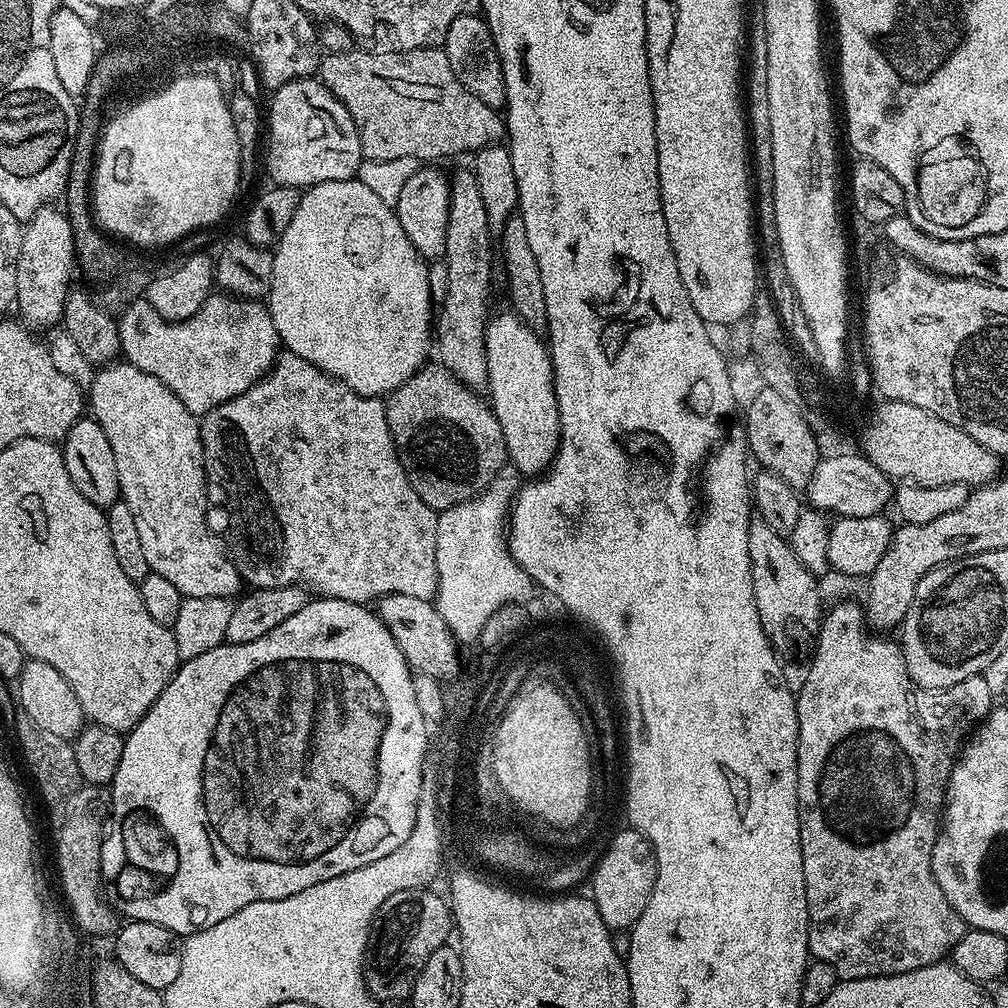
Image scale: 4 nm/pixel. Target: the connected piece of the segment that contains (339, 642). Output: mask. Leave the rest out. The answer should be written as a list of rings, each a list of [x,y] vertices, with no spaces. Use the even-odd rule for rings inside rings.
[[[312,598],[298,614],[286,618],[282,626],[274,626],[270,634],[262,634],[255,642],[245,644],[220,644],[214,650],[206,650],[206,654],[198,654],[198,658],[190,658],[183,661],[180,667],[172,675],[172,681],[158,694],[154,706],[146,715],[137,722],[131,732],[124,736],[122,746],[122,762],[118,762],[118,770],[114,770],[114,778],[110,785],[110,823],[104,833],[104,840],[100,844],[100,879],[102,891],[111,907],[125,921],[141,920],[142,922],[154,922],[158,926],[166,926],[166,930],[176,933],[181,938],[187,938],[204,928],[214,926],[222,922],[222,918],[230,918],[230,914],[238,914],[242,906],[250,906],[250,902],[262,902],[263,900],[281,900],[290,898],[290,894],[298,894],[307,890],[310,886],[318,886],[318,882],[326,882],[326,878],[338,878],[338,874],[346,874],[350,870],[358,870],[358,866],[370,866],[370,862],[378,862],[378,858],[386,858],[390,850],[398,850],[406,838],[410,838],[410,830],[416,821],[416,807],[418,806],[418,794],[424,781],[424,759],[428,753],[430,743],[429,721],[426,720],[419,709],[418,701],[412,685],[414,673],[409,668],[402,650],[398,650],[398,642],[386,630],[386,626],[380,621],[371,607],[346,602],[345,600],[333,600],[331,598]]]

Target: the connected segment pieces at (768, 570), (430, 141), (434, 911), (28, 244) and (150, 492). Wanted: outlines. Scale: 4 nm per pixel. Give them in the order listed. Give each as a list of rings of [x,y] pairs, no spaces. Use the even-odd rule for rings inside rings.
[[[754,518],[746,534],[746,546],[750,549],[750,574],[754,582],[754,602],[758,606],[760,621],[768,641],[777,653],[785,654],[803,640],[811,641],[820,630],[822,607],[817,577],[794,554],[791,543],[779,536],[766,522]]]
[[[440,46],[409,52],[328,52],[320,61],[318,79],[350,110],[365,160],[418,158],[421,162],[440,162],[436,160],[459,152],[475,154],[486,146],[501,143],[506,136],[505,117],[462,86]]]
[[[428,888],[402,890],[402,894],[393,894],[378,906],[378,914],[372,919],[372,929],[368,935],[368,949],[364,952],[364,981],[370,994],[378,1002],[384,1000],[407,1001],[412,994],[412,987],[430,954],[449,943],[448,935],[454,932],[452,910],[447,899]]]
[[[56,206],[37,210],[27,221],[22,238],[22,254],[18,258],[18,298],[15,311],[29,329],[52,330],[64,319],[64,303],[73,283],[77,267],[74,234],[67,215]]]
[[[127,362],[103,365],[93,375],[86,400],[90,405],[91,419],[102,426],[102,434],[106,434],[110,441],[110,450],[114,450],[120,495],[130,510],[134,510],[149,569],[178,586],[186,598],[235,597],[242,588],[240,571],[208,529],[209,487],[206,485],[200,420],[193,412],[186,410],[182,402],[178,402],[178,394],[174,394],[170,386],[158,382],[154,374],[146,374],[146,370],[138,370],[138,366]]]

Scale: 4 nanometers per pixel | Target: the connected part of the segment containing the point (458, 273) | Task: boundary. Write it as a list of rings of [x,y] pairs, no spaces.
[[[471,167],[460,168],[451,173],[450,222],[446,222],[446,250],[442,261],[449,268],[448,288],[445,298],[439,301],[438,315],[434,320],[434,356],[450,374],[457,376],[466,387],[484,390],[488,386],[488,367],[486,366],[486,342],[484,331],[488,329],[488,291],[492,288],[492,250],[494,254],[494,230],[488,225],[486,206],[482,203],[482,193],[478,190],[478,178]]]

